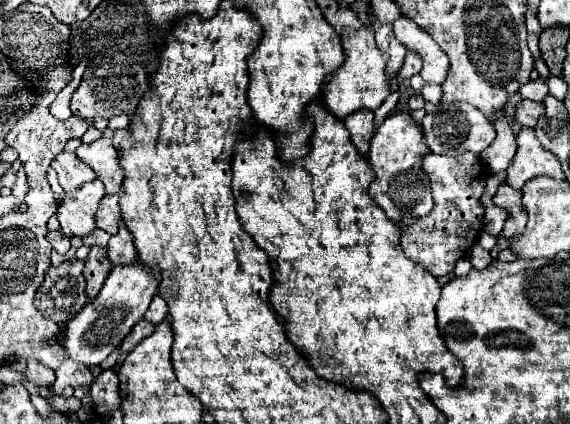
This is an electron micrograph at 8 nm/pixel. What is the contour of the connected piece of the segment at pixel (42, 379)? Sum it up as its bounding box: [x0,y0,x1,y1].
[24,361,54,387]

